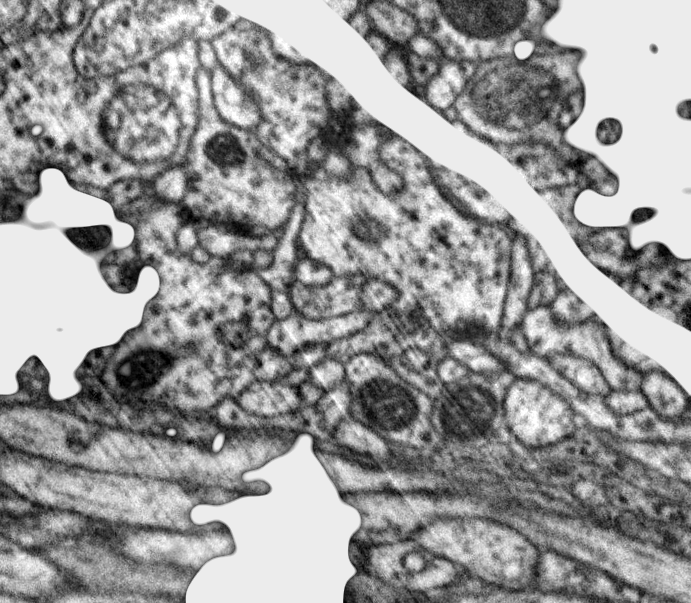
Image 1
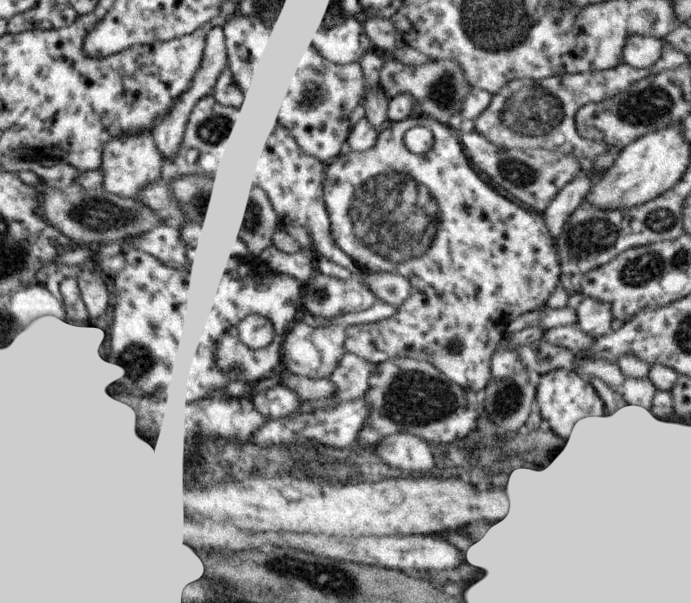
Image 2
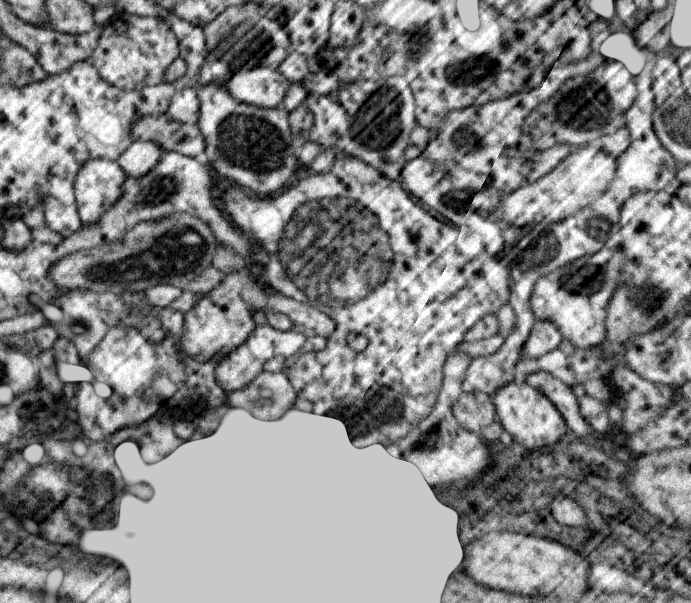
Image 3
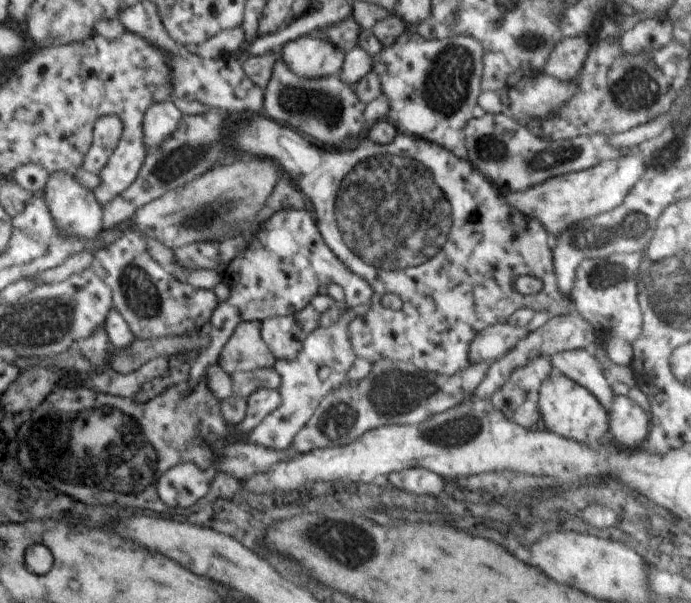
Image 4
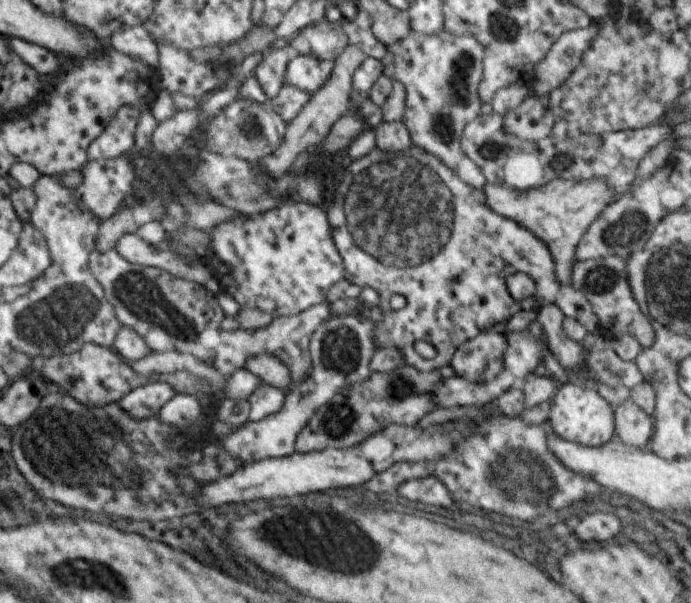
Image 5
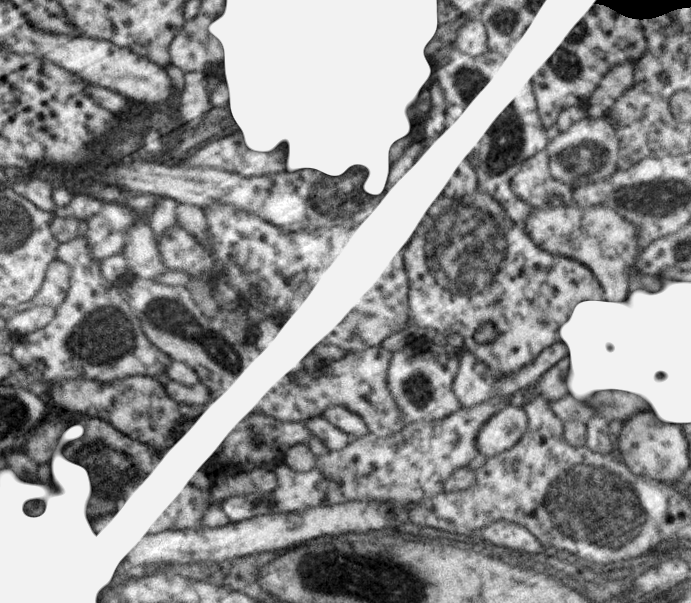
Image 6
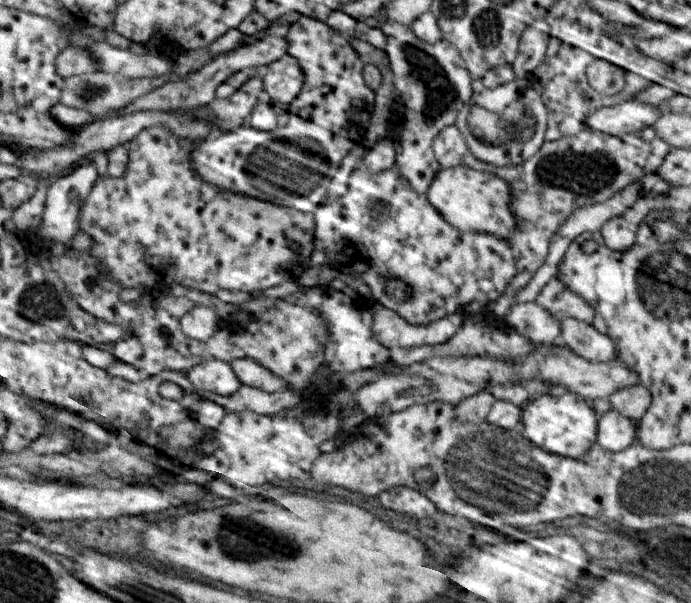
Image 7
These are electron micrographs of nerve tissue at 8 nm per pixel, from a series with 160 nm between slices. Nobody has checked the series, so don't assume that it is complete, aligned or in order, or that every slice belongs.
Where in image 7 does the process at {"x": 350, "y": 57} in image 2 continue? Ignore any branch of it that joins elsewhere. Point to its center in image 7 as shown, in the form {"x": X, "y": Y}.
{"x": 283, "y": 79}

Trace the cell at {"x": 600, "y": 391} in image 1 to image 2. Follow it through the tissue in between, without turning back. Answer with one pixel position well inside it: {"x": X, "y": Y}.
{"x": 570, "y": 337}

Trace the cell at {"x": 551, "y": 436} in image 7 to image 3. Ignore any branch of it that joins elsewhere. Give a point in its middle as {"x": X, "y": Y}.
{"x": 533, "y": 419}

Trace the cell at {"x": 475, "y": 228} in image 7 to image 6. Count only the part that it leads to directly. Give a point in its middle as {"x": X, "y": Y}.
{"x": 596, "y": 235}

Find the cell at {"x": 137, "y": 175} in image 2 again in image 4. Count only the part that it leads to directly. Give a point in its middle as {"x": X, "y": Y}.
{"x": 162, "y": 119}

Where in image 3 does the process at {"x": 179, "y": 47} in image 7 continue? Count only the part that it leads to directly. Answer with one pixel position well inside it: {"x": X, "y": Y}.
{"x": 134, "y": 55}

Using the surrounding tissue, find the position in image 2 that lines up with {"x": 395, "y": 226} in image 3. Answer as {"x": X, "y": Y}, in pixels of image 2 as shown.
{"x": 460, "y": 192}

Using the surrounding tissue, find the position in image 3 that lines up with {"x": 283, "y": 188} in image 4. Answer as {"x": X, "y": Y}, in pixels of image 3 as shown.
{"x": 231, "y": 231}

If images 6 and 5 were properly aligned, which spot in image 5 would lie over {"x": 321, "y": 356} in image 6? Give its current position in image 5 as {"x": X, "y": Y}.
{"x": 259, "y": 315}

